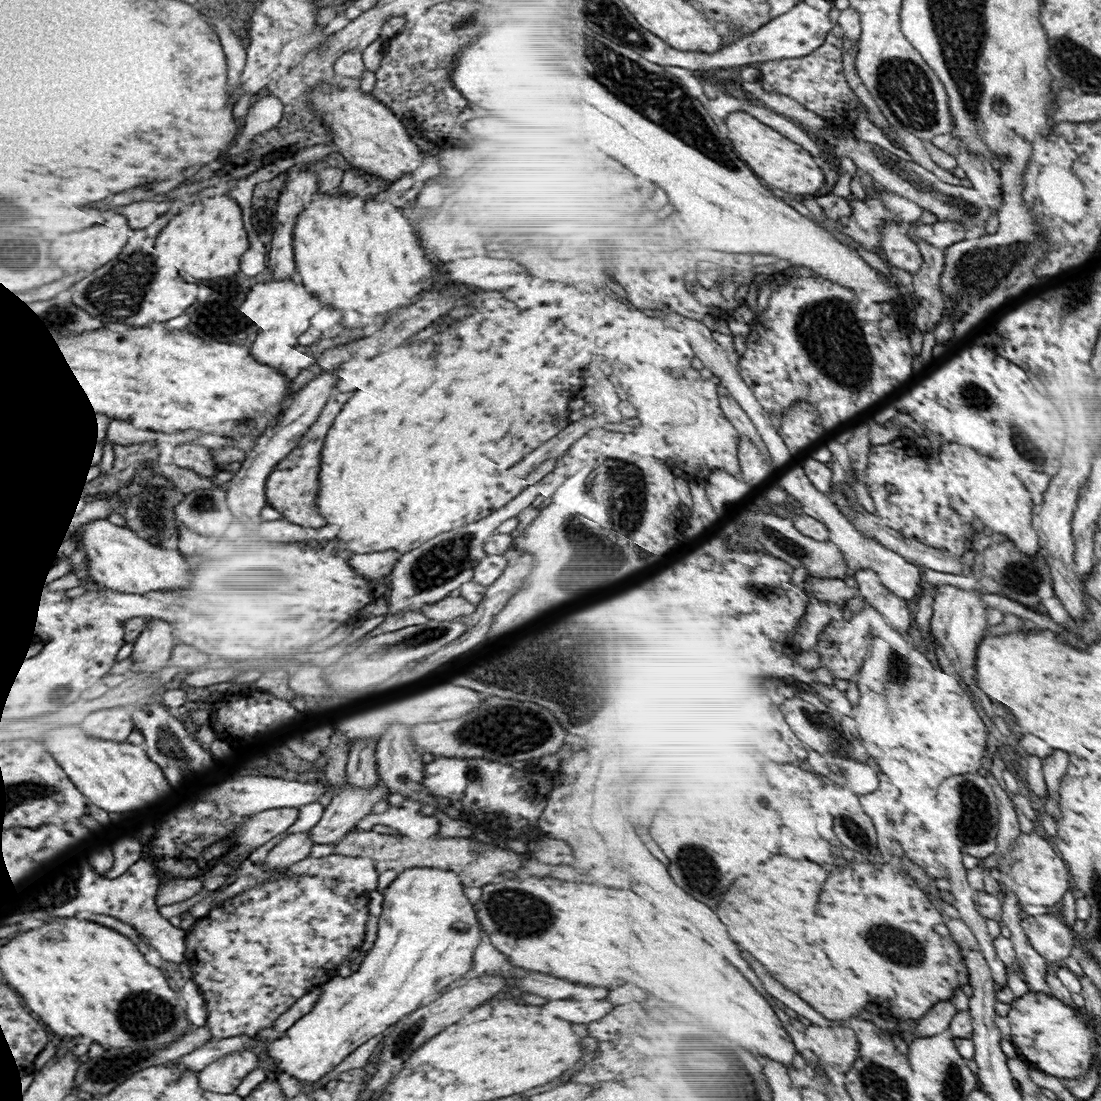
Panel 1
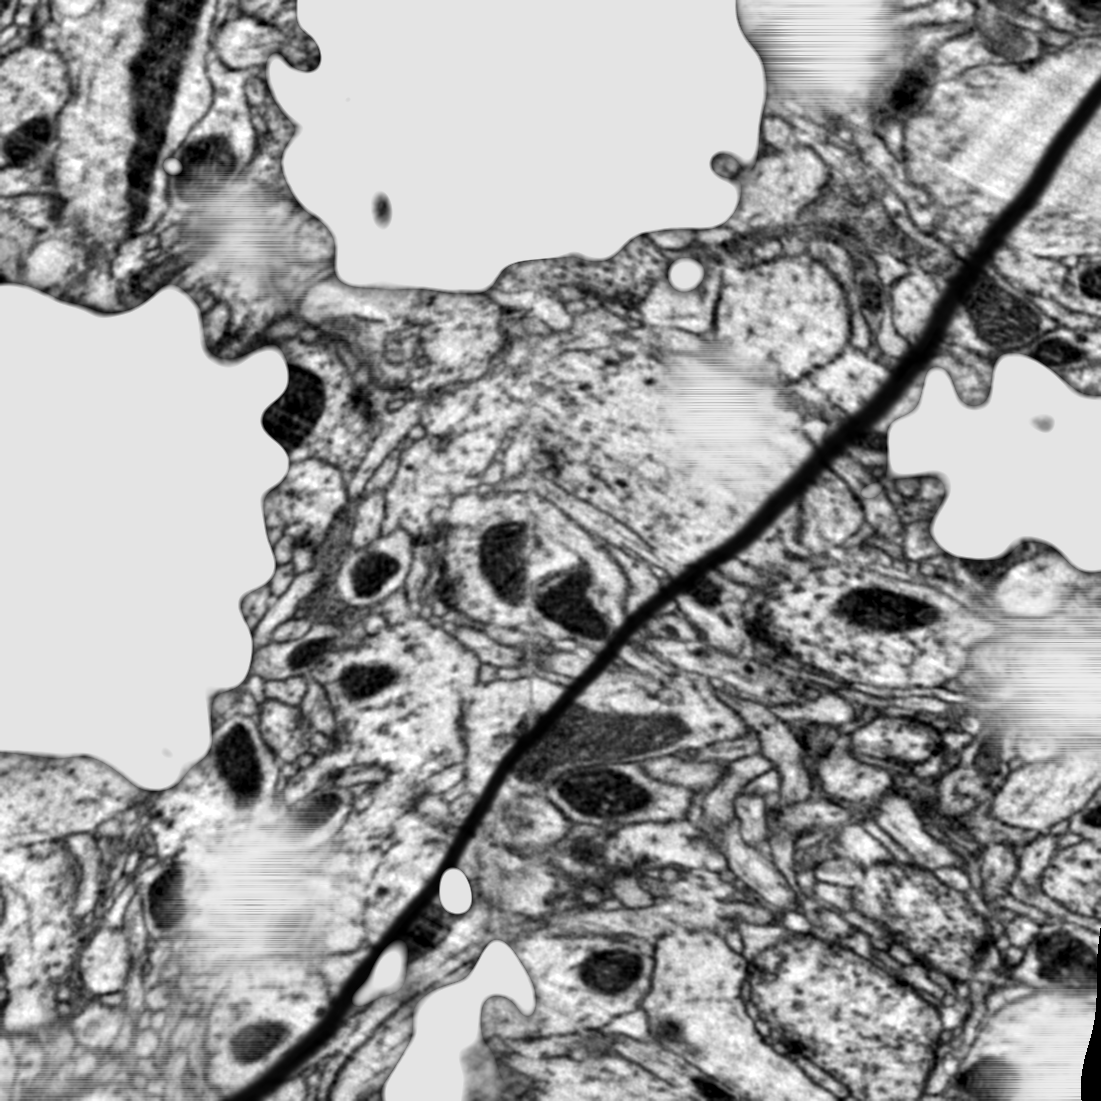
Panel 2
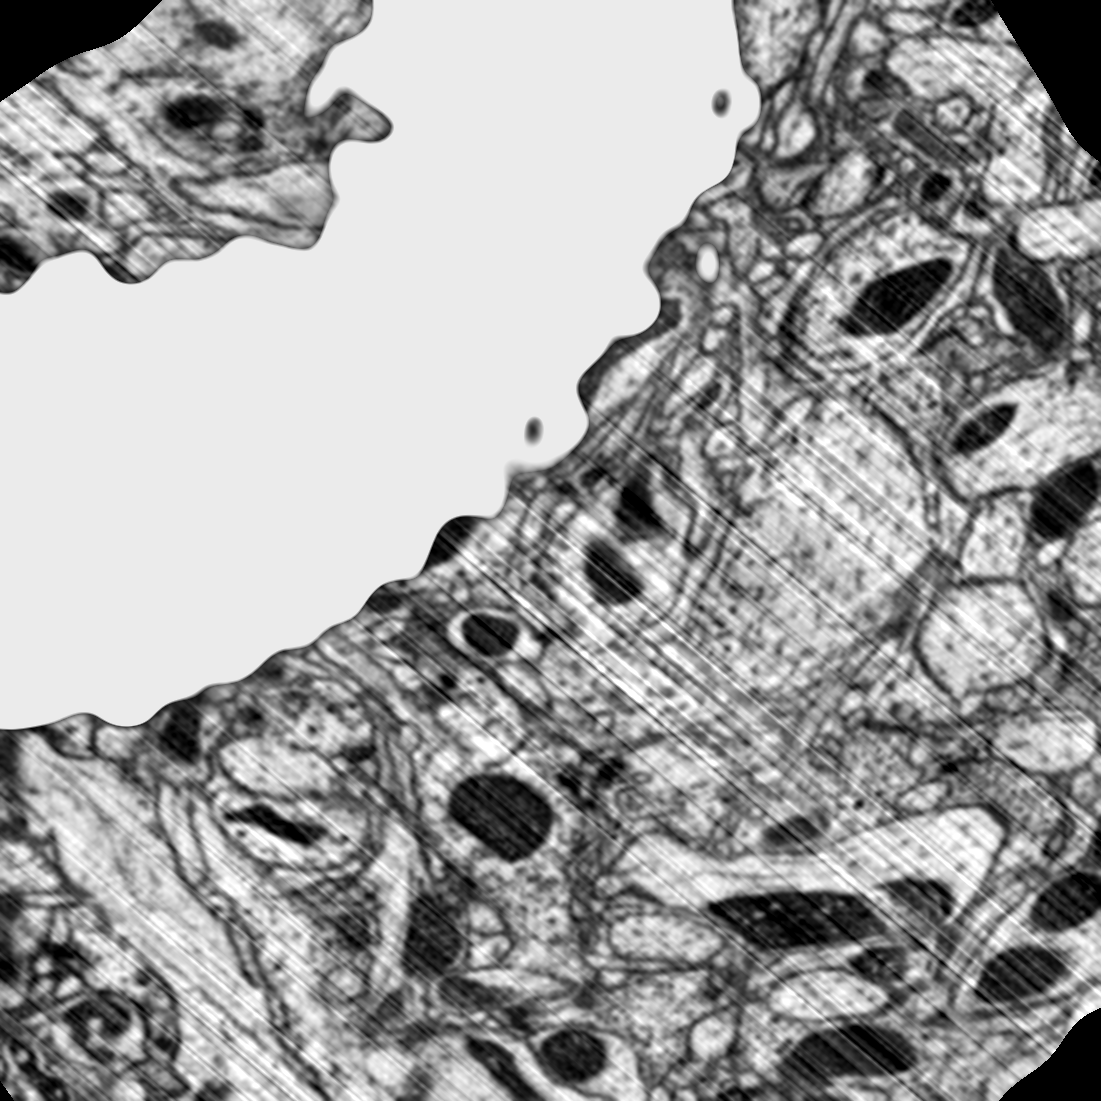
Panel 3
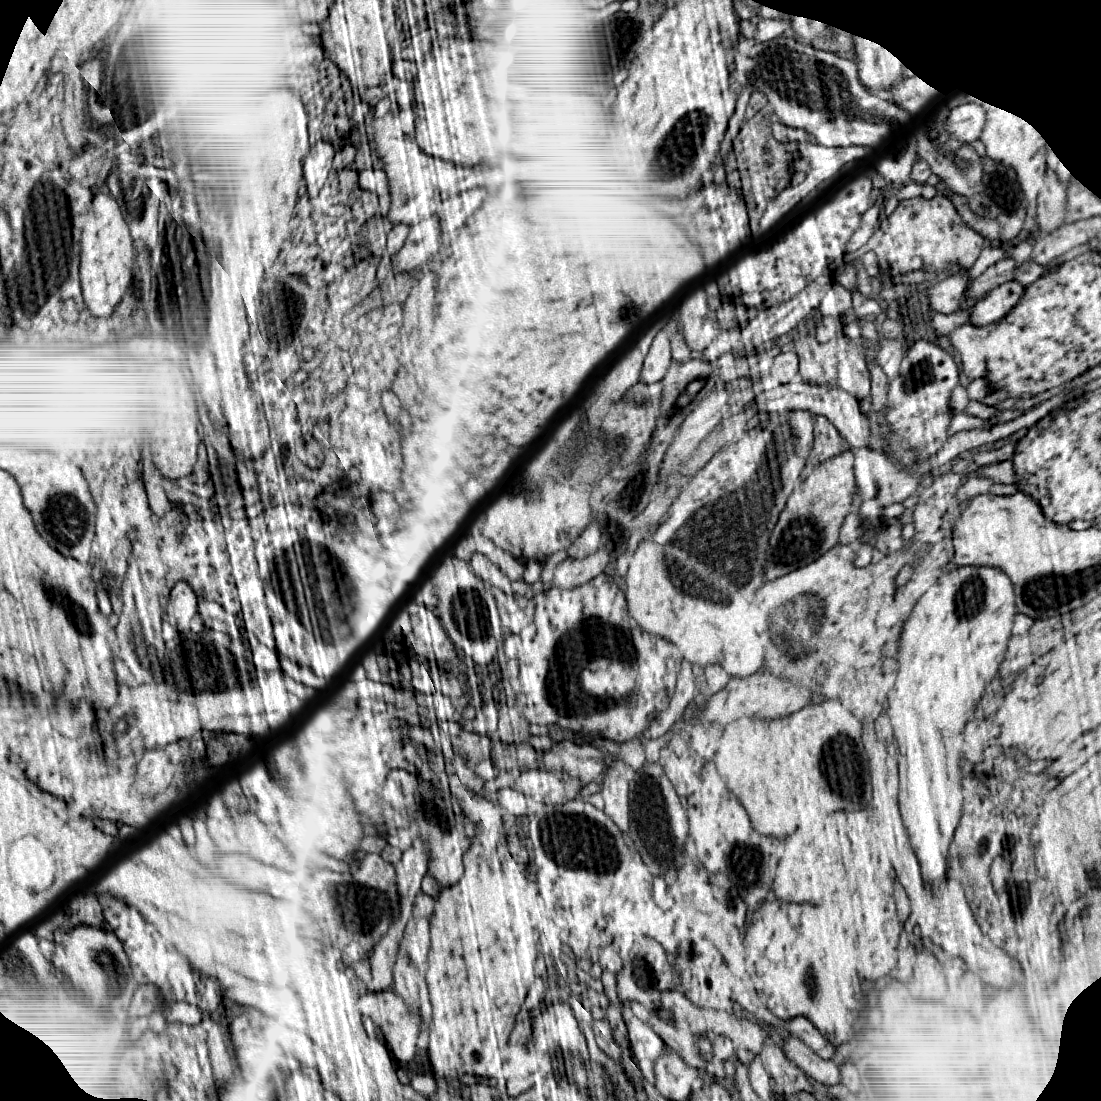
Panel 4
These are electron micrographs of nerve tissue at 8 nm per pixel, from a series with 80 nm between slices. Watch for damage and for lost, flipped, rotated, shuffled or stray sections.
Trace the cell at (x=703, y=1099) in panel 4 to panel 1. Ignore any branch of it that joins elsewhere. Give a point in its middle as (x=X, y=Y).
(x=1052, y=937)

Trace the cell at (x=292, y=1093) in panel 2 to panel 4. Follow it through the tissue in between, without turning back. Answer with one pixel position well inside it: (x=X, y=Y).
(x=927, y=985)

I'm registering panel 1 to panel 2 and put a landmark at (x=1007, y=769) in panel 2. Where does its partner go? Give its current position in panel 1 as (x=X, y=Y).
(x=145, y=743)

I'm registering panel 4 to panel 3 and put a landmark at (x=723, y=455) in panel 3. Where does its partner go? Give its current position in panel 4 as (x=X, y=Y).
(x=639, y=365)

